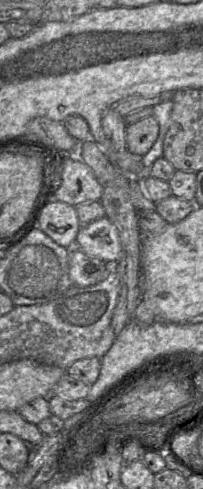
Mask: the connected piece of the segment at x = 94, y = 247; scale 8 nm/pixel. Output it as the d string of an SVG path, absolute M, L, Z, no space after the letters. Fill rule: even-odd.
M106 216L81 226L75 245L86 254L106 262L117 262L121 252L118 230Z

